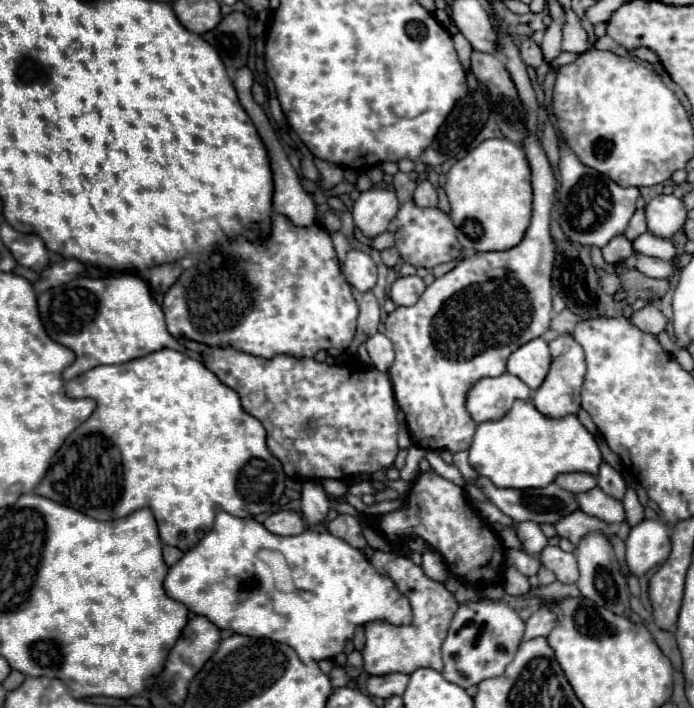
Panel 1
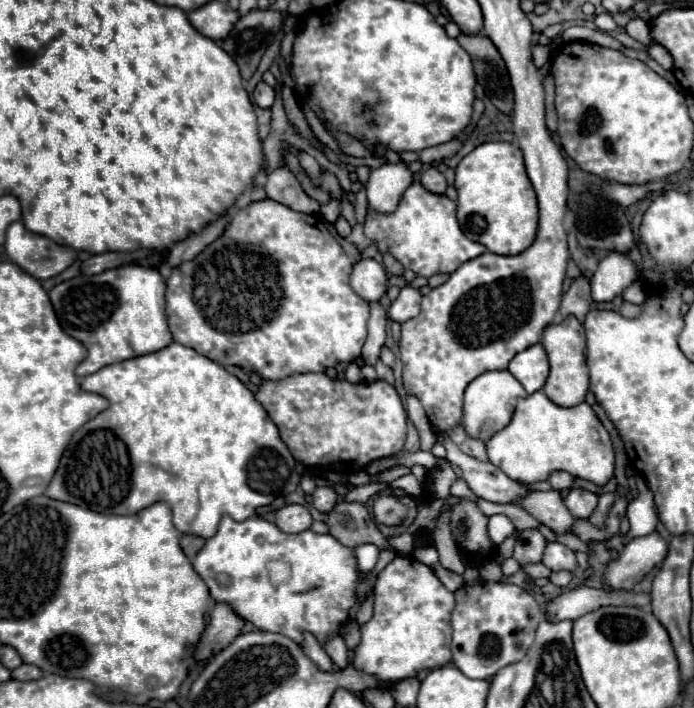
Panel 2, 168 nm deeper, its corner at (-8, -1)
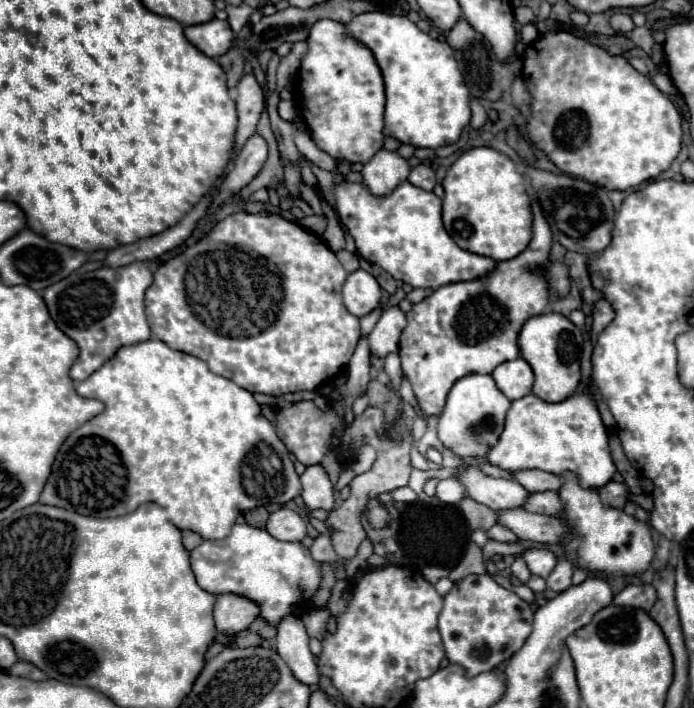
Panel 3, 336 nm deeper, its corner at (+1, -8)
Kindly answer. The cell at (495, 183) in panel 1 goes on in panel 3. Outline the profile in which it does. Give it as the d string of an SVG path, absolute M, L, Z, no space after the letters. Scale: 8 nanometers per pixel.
M492 148L466 150L448 168L442 186L442 222L450 238L462 250L494 260L512 260L528 248L532 240L528 182L508 156Z

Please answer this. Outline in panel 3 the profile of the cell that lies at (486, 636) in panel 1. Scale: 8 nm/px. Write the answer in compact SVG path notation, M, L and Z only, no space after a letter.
M470 574L454 584L444 596L444 608L438 618L438 628L452 664L468 670L468 676L488 672L508 660L532 632L532 610L528 602L512 590L500 586L488 574Z

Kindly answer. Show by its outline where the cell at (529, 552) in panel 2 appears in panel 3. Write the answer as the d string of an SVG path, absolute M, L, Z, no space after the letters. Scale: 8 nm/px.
M518 556L518 558L514 560L514 564L512 564L512 574L514 574L522 584L526 584L528 578L530 578L530 570L528 570L526 562L524 562L520 556Z

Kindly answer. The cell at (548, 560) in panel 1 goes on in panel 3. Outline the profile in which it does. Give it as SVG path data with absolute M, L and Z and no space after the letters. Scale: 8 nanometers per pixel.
M530 548L522 554L522 558L524 558L526 566L530 568L530 572L536 576L542 576L542 578L548 578L558 562L556 556L546 548Z

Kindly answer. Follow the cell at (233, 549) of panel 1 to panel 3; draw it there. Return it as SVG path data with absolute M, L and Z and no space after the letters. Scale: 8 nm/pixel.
M240 522L232 526L230 536L222 540L204 540L200 546L196 546L190 552L190 564L198 584L204 590L216 596L224 592L232 592L252 598L262 610L260 616L264 616L272 626L276 626L276 622L280 622L284 614L292 614L292 606L306 608L306 602L312 598L312 594L320 584L320 564L312 560L308 548L304 548L300 542L280 542L272 538L264 528L254 528L250 524L240 524Z

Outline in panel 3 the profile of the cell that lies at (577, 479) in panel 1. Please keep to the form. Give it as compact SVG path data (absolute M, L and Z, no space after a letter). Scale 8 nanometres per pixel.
M518 470L518 472L512 472L512 476L528 492L558 490L560 488L560 478L556 474L550 474L550 472L542 472L542 470Z

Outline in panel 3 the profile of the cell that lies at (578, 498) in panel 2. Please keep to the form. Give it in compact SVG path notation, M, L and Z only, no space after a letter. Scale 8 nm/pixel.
M532 492L528 498L526 498L526 502L524 502L524 506L522 508L526 508L528 512L536 512L536 514L548 514L548 516L552 516L552 514L560 514L560 498L558 498L558 494L556 492Z

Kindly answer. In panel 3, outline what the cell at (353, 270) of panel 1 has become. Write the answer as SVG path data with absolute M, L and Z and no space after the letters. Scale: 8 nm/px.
M356 270L348 274L346 284L342 288L342 296L348 312L360 318L370 314L380 304L382 288L378 286L372 274L368 274L366 270Z

